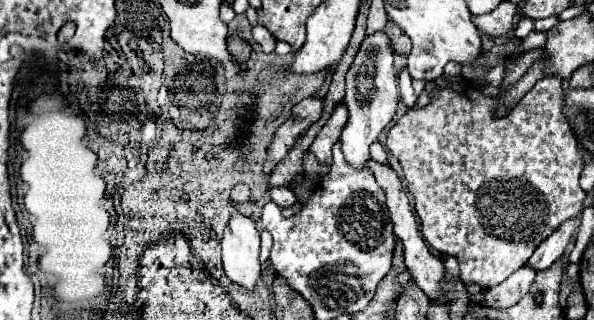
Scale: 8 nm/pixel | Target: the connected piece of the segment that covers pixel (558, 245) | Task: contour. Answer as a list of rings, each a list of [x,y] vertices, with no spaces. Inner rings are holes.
[[[578,217],[568,219],[566,223],[562,223],[562,227],[558,227],[558,231],[554,231],[554,235],[550,235],[550,239],[546,239],[530,257],[530,265],[536,269],[548,269],[556,259],[560,259],[574,235],[578,227]]]

